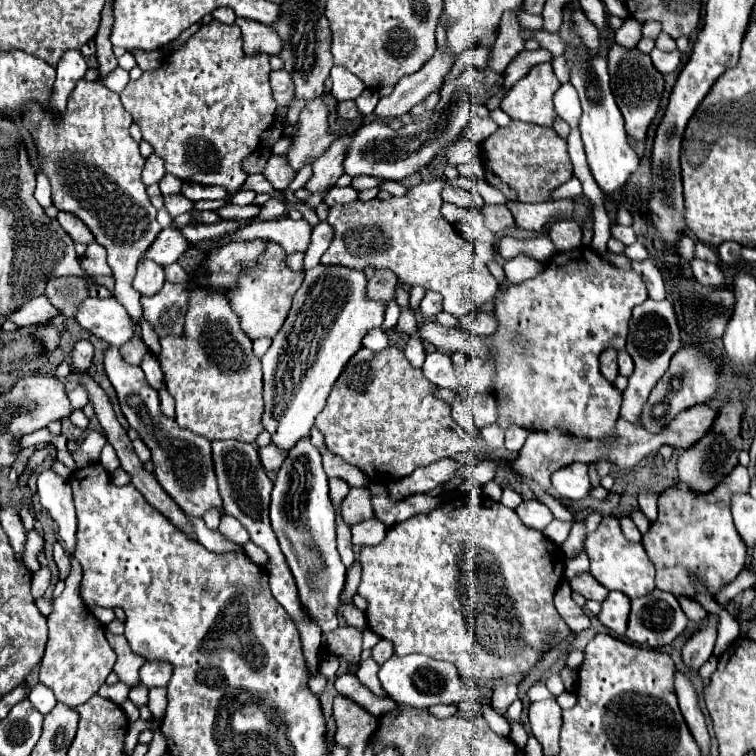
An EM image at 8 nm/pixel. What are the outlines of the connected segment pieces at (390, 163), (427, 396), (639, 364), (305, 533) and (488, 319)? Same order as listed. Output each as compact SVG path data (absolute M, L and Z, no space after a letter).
M468 68L460 78L450 80L442 86L440 102L434 108L430 122L412 122L400 130L392 130L382 120L372 120L360 126L346 148L344 158L344 172L348 176L376 176L382 180L400 182L406 176L418 172L420 168L428 166L436 152L444 150L452 144L466 128L470 120L470 110L474 102L480 102L486 92L484 76L478 68Z
M360 348L354 354L354 360L346 364L346 372L338 378L338 384L334 384L324 410L316 416L316 428L324 434L326 448L360 468L370 482L388 484L392 480L400 480L420 466L428 466L440 458L452 458L474 444L474 438L452 420L450 406L434 396L434 388L436 386L424 378L422 370L414 368L406 360L402 350L386 348L382 352L372 352L368 348Z
M646 300L644 304L638 304L634 308L630 326L628 326L628 338L626 338L626 352L634 360L634 374L628 378L628 388L624 392L624 402L622 402L622 410L620 410L620 416L624 420L638 426L638 418L640 418L642 406L646 404L646 400L650 396L650 390L656 386L658 378L666 372L670 358L674 356L674 352L680 346L682 346L680 328L676 322L674 308L668 300L660 300L660 302Z
M308 438L300 440L290 450L290 456L278 470L272 490L270 520L280 542L280 550L294 574L302 608L306 608L306 614L320 624L322 633L334 630L339 626L338 606L346 582L346 568L336 550L336 522L334 508L328 498L328 476L322 468L320 452Z
M466 314L460 318L462 328L474 332L476 336L492 336L498 328L498 320L492 314Z

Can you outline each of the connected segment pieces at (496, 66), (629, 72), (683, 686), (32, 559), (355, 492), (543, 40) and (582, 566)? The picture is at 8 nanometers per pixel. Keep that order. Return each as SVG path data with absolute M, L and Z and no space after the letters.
M518 10L502 14L502 24L498 26L498 38L492 48L492 58L488 60L488 68L496 74L502 74L512 58L524 50L526 40L522 38L522 26L516 16Z
M618 44L610 46L608 72L610 72L612 94L616 98L616 104L622 112L622 116L624 116L626 134L634 140L644 140L646 130L648 130L648 126L650 126L650 122L652 122L652 118L656 116L656 110L658 110L658 102L660 102L660 96L662 96L662 90L664 90L664 76L654 68L648 54L642 54L636 48L626 50Z
M676 672L676 696L678 696L678 702L680 702L682 716L684 716L686 724L688 724L688 728L690 728L696 744L700 746L700 752L710 752L710 736L708 736L704 714L702 714L702 710L698 706L694 686L680 672Z
M36 530L28 532L26 536L26 544L24 550L24 566L32 572L40 569L40 562L38 562L38 554L44 550L44 536Z
M350 488L350 494L342 502L342 516L350 524L358 524L362 520L374 518L374 510L370 504L370 488Z
M524 30L524 38L528 40L530 36L536 36L538 42L540 42L540 46L546 48L546 50L550 50L552 56L560 56L560 54L564 54L564 50L566 50L566 44L562 44L562 38L560 38L558 34L550 34L550 32L546 32L546 30L538 30L538 32Z
M582 549L582 552L580 552L578 556L576 556L573 559L568 559L566 561L565 567L566 580L569 580L570 578L573 578L578 574L581 574L582 572L589 572L589 567L590 563L588 557L586 556L585 550Z

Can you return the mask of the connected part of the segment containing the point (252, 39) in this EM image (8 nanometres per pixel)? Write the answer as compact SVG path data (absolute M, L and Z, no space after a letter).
M238 18L236 24L242 30L244 52L246 54L264 52L268 56L274 56L274 54L278 54L282 50L282 40L280 40L278 32L274 32L272 26L260 24L256 20L246 20L246 18Z

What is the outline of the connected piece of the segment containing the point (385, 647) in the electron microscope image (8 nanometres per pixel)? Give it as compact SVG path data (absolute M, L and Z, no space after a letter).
M384 638L372 648L372 658L374 658L378 664L384 664L392 654L394 654L394 646L390 644L390 640L384 640Z

